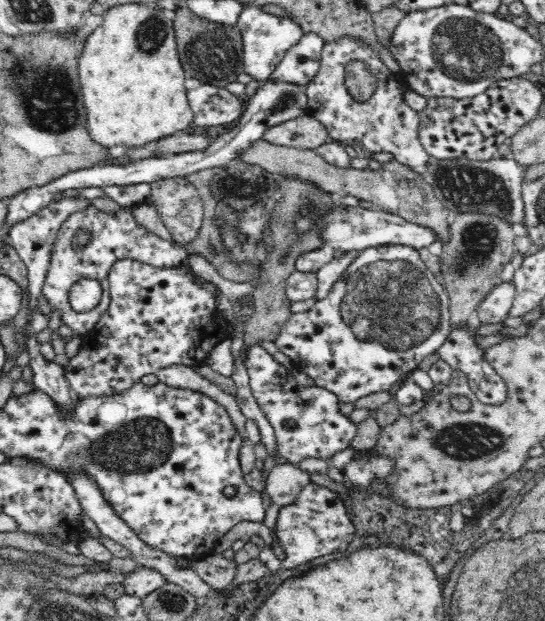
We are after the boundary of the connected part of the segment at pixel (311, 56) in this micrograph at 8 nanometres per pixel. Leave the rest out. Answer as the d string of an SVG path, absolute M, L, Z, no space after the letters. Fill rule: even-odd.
M305 32L299 43L283 56L267 81L307 87L319 71L323 47L323 38L317 32Z

